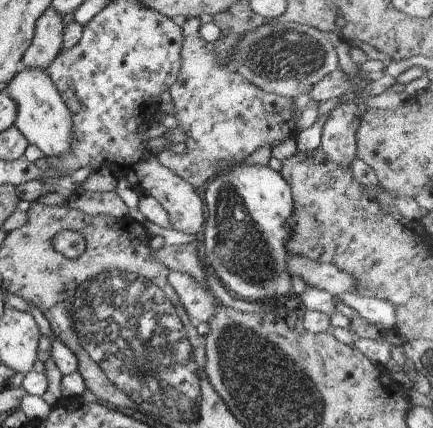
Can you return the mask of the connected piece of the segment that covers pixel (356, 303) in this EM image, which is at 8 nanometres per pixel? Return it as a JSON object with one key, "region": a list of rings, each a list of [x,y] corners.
{"region":[[[341,293],[336,298],[337,301],[355,309],[367,323],[377,325],[383,332],[392,333],[395,311],[389,301],[378,297],[361,297],[355,293]]]}

